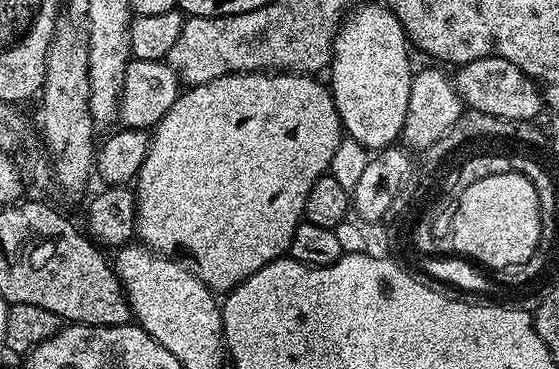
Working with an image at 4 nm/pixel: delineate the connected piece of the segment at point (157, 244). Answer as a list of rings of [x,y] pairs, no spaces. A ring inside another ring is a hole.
[[[264,70],[261,72],[241,72],[233,76],[213,78],[204,84],[196,84],[180,91],[179,97],[169,106],[169,110],[159,119],[150,133],[151,145],[139,174],[133,181],[135,193],[135,226],[142,230],[142,239],[152,249],[163,254],[174,253],[174,248],[183,247],[185,251],[199,256],[197,274],[207,283],[208,288],[219,294],[226,294],[236,288],[242,280],[247,280],[257,270],[267,264],[278,261],[279,255],[286,253],[291,246],[291,239],[297,226],[304,219],[303,211],[309,190],[317,178],[328,175],[333,154],[337,154],[339,141],[344,139],[343,124],[339,120],[339,112],[331,97],[331,89],[311,74],[288,72],[286,70]]]

